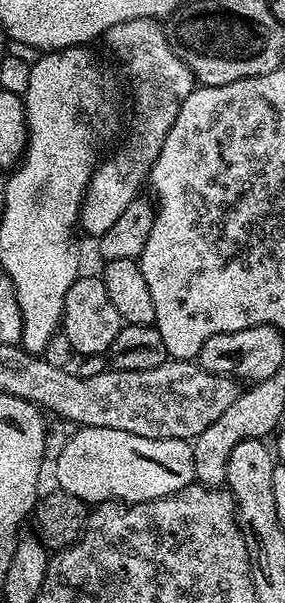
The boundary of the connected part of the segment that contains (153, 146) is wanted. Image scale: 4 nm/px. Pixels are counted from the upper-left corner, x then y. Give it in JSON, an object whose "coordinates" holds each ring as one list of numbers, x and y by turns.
{"coordinates":[[133,19,112,25,112,29,105,33,104,42,118,58,130,82,130,91,134,94,134,120,130,123,126,140,107,159,105,156,97,164,90,184,82,194,78,222,81,230,86,230,93,237,108,233,108,229,112,229,112,225,116,225,117,219,124,214,124,209,143,194,142,187,144,191,150,169,164,145,164,137,168,137,168,129,172,129,176,113,180,113,180,105,184,105,196,86,190,67,176,57,165,26,158,19]]}

